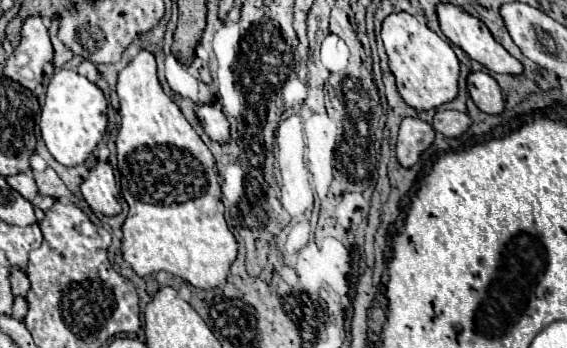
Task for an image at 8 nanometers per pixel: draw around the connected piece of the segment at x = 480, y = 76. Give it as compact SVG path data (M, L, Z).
M471 73L467 77L469 95L473 103L489 115L501 115L505 109L505 99L497 81L487 73Z

